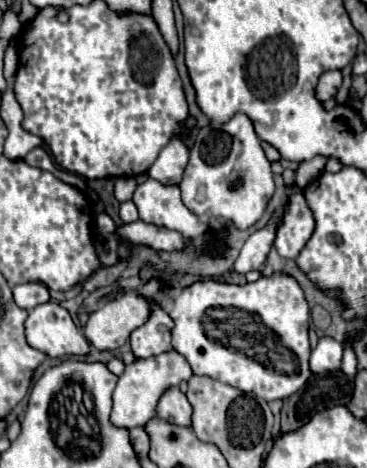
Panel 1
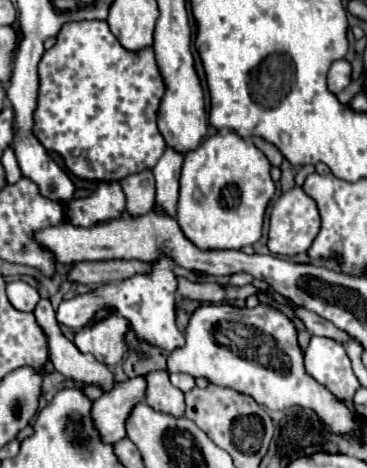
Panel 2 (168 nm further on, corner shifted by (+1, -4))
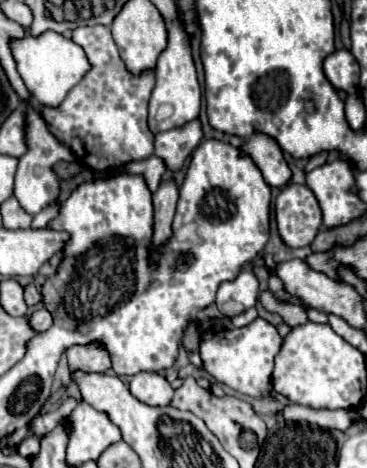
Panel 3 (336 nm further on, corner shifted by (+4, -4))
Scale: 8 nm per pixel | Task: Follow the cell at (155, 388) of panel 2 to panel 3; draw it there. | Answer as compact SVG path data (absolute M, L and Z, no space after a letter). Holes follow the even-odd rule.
M138 372L130 382L130 392L148 406L170 406L174 388L156 372Z

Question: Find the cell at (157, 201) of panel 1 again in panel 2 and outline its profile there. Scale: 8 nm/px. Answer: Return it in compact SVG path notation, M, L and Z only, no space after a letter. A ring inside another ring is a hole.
M167 148L153 168L153 174L157 180L157 206L155 208L169 216L175 216L175 208L177 208L183 158L185 156L181 152Z

